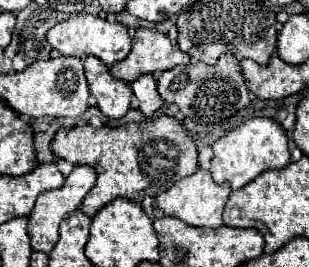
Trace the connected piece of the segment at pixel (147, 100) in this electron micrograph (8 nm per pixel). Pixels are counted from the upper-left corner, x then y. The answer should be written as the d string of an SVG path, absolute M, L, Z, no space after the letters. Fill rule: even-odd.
M140 75L140 79L132 83L132 91L138 99L138 109L146 117L152 117L162 107L162 97L156 91L154 75Z

